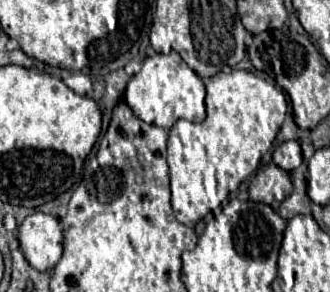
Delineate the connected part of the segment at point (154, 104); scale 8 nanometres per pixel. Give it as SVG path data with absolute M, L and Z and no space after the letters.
M170 52L166 56L150 56L142 62L142 70L132 76L126 86L124 100L132 108L132 112L146 124L156 124L164 130L170 130L180 118L190 122L202 122L206 118L204 94L206 92L202 78L188 68L178 52Z

